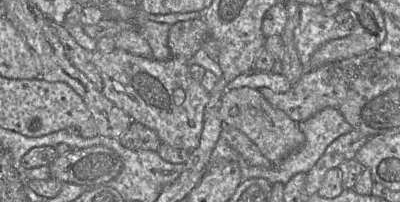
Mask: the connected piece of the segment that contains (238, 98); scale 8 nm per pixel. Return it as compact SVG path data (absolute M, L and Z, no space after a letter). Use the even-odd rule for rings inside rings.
M241 87L225 91L221 98L219 116L224 125L244 133L273 163L280 163L305 143L305 135L296 121L284 111L272 106L258 89Z

